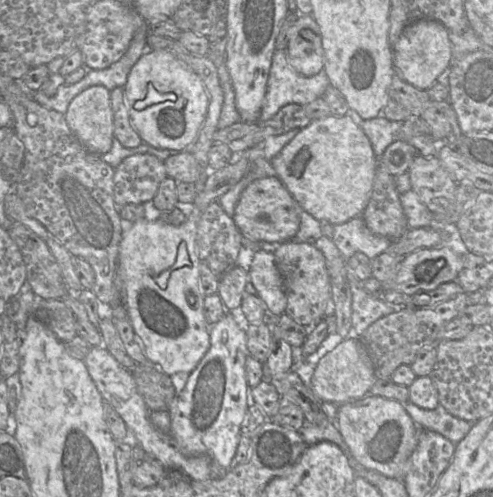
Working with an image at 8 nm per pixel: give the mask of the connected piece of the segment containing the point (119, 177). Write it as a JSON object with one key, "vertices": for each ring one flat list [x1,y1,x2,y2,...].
{"vertices":[[152,154,126,157,114,172,114,201,118,208,152,201,159,184,168,177,164,162]]}

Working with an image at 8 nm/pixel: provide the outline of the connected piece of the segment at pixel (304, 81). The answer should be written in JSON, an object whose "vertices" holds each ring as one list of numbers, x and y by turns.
{"vertices":[[274,50,259,120,270,119,287,104,312,102,320,98,329,85,324,68,316,75,303,76,290,65,286,50]]}

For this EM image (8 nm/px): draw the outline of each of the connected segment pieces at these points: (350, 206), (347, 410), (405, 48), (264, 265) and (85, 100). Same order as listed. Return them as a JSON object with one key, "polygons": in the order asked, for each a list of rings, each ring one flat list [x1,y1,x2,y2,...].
{"polygons":[[[348,115,312,120,270,164,299,205,320,222,343,224,362,215,372,192,378,157,363,129]],[[366,395,338,405,336,425,356,461,369,470,403,481,406,463,417,447,421,431,404,409,403,403,382,396]],[[422,18,407,24,393,46,393,66,401,78,414,87,427,90,451,66,450,32,442,23]],[[257,249,247,259,249,280,257,290,257,295,265,302,274,315,285,312,287,298,281,274,272,250]],[[94,85,78,94,71,101,65,119,89,152,101,156,110,151,114,122,107,88]]]}

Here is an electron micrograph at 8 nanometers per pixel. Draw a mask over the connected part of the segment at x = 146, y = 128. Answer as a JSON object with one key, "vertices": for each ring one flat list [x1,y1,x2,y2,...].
{"vertices":[[145,47,123,89,131,125,143,143,173,151,189,149,205,120,208,95,199,75,185,62,166,50]]}

